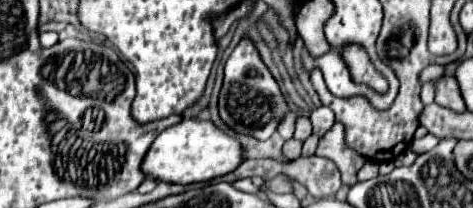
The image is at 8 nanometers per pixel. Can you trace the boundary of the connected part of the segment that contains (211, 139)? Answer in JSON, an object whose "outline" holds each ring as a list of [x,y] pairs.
{"outline":[[[183,119],[175,127],[165,129],[149,147],[147,155],[143,157],[141,171],[145,177],[151,177],[155,181],[167,181],[167,183],[197,183],[197,181],[209,181],[221,175],[227,175],[239,167],[243,149],[237,143],[235,137],[229,137],[221,129],[217,129],[211,121],[199,121],[199,119]]]}

